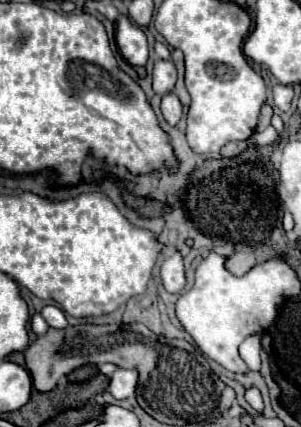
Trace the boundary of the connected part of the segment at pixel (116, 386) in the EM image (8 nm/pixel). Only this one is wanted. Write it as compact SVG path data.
M118 369L114 371L110 379L110 393L116 399L128 399L136 395L136 385L138 385L138 373L132 369Z

